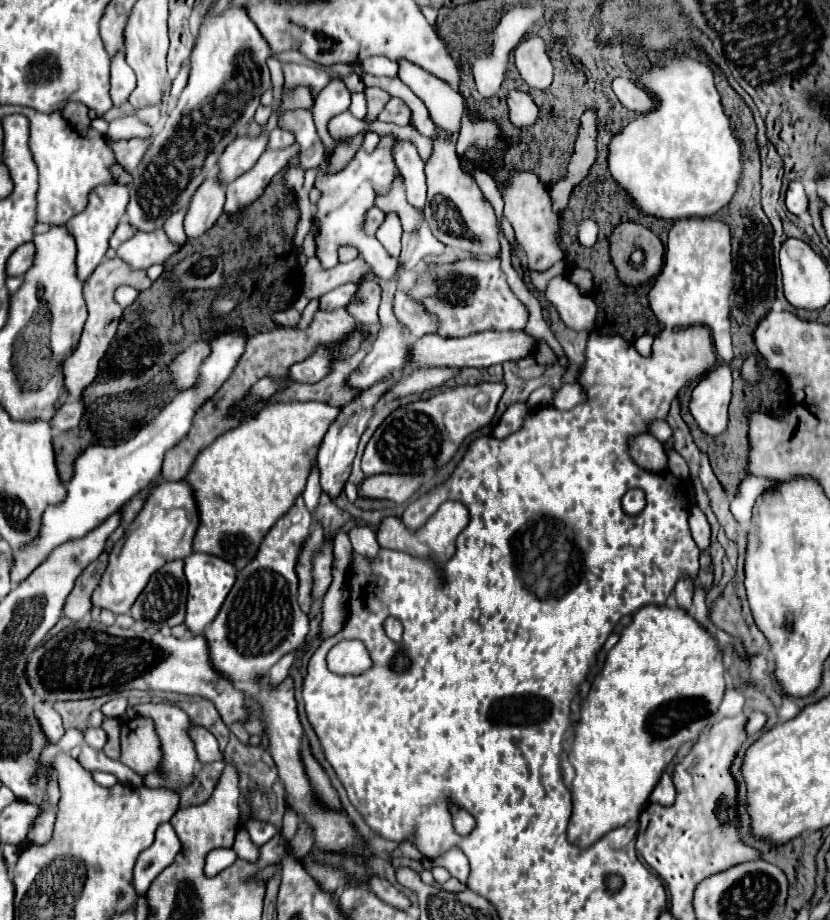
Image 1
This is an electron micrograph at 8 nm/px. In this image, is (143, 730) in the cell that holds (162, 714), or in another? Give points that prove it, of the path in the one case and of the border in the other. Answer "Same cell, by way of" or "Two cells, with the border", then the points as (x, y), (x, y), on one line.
Two cells, with the border (132, 716), (153, 719), (157, 736), (159, 736), (161, 750), (163, 750), (160, 771), (145, 776)

